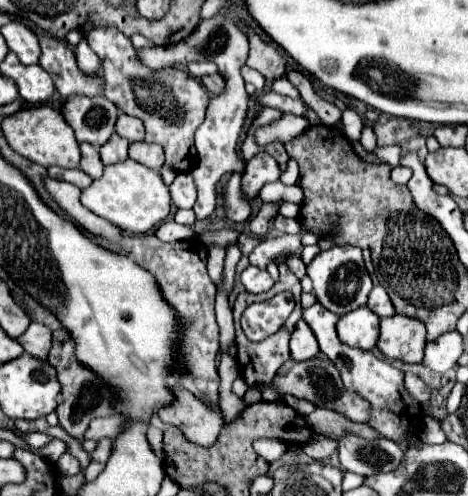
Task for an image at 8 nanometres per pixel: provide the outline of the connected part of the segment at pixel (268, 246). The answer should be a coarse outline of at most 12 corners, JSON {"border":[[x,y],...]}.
{"border":[[285,234],[262,240],[251,252],[249,262],[267,268],[273,260],[295,254],[299,238]]}

